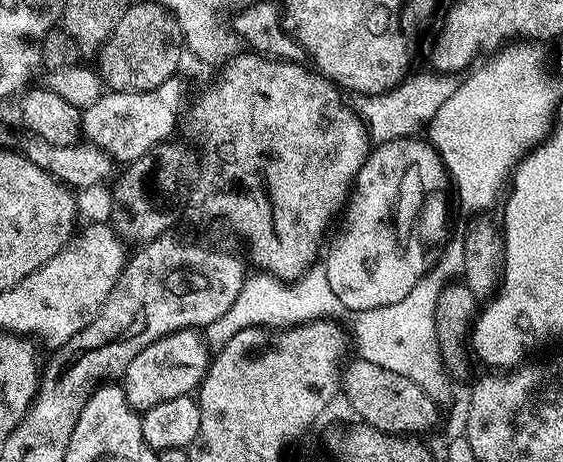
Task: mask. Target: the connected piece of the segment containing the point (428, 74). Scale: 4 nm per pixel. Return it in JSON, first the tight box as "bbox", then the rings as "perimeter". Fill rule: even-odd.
{"bbox":[357,71,460,144],"perimeter":[[[415,71],[407,75],[405,80],[401,80],[395,88],[389,88],[379,96],[367,96],[357,105],[361,112],[366,112],[370,116],[371,126],[380,144],[410,138],[421,133],[418,131],[421,128],[423,131],[429,125],[434,119],[436,110],[440,110],[440,106],[444,106],[444,102],[448,102],[448,98],[452,98],[452,94],[457,90],[460,80],[455,73],[425,71],[418,73]]]}

